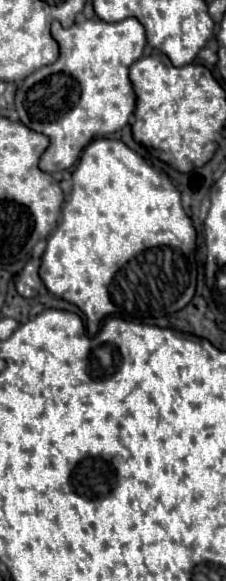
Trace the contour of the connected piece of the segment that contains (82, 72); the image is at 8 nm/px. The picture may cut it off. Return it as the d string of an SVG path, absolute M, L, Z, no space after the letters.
M138 18L114 24L84 20L70 28L54 20L52 36L60 44L60 58L24 78L16 92L20 122L50 138L50 146L40 158L40 168L50 174L70 168L90 140L118 132L128 124L136 108L128 68L142 56L146 46L144 26Z

